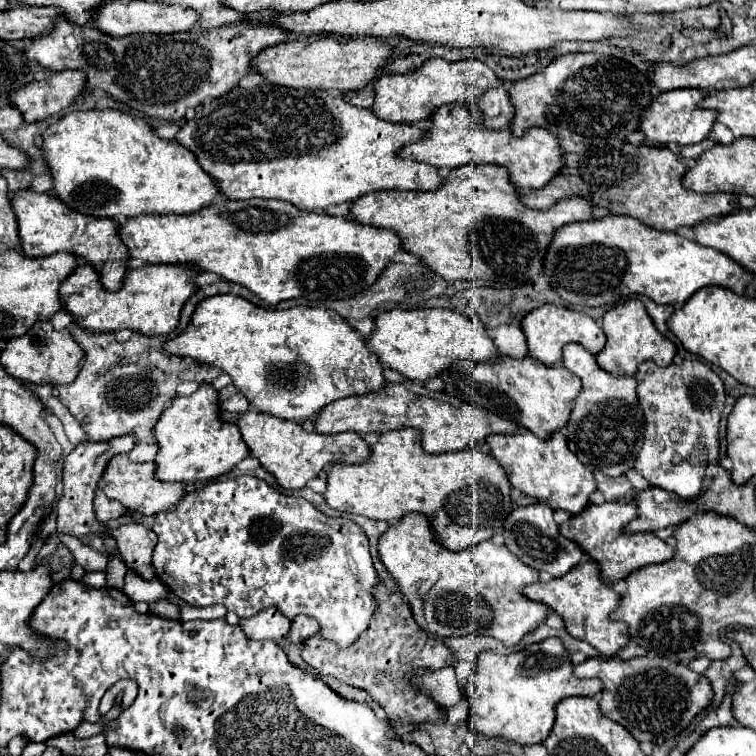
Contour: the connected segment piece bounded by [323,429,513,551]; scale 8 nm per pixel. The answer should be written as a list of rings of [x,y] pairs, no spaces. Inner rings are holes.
[[[397,429],[383,433],[379,441],[371,445],[371,455],[363,463],[335,463],[327,471],[327,491],[323,497],[327,505],[337,511],[363,515],[373,521],[399,521],[407,513],[423,513],[429,519],[435,541],[451,551],[463,551],[479,541],[491,539],[495,527],[501,527],[503,519],[507,519],[507,515],[513,511],[511,483],[495,457],[485,455],[477,449],[429,455],[423,451],[421,435],[415,429]],[[461,491],[467,491],[467,497],[461,497]]]

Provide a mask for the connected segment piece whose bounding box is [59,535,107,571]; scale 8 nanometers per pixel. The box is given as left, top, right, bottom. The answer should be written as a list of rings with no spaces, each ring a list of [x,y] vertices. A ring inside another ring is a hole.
[[[59,535],[59,539],[61,539],[63,545],[67,545],[67,549],[73,553],[75,561],[77,561],[85,571],[105,571],[105,567],[107,567],[107,555],[85,547],[77,537]]]

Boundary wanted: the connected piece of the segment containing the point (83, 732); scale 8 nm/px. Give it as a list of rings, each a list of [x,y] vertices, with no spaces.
[[[84,721],[73,733],[77,738],[85,739],[101,733],[103,730],[102,727],[103,727],[102,722],[93,724]]]

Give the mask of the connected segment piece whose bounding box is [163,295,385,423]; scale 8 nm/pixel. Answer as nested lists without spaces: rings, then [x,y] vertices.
[[[213,295],[195,307],[185,331],[165,341],[163,349],[219,367],[247,397],[251,409],[295,423],[315,419],[327,403],[379,391],[385,385],[383,367],[367,351],[365,339],[329,309],[279,311],[257,307],[237,295]]]

